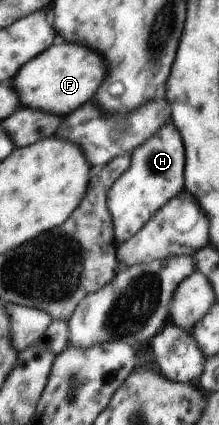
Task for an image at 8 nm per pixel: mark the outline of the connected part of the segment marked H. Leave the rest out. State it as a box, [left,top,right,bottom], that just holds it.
[107,121,185,242]

